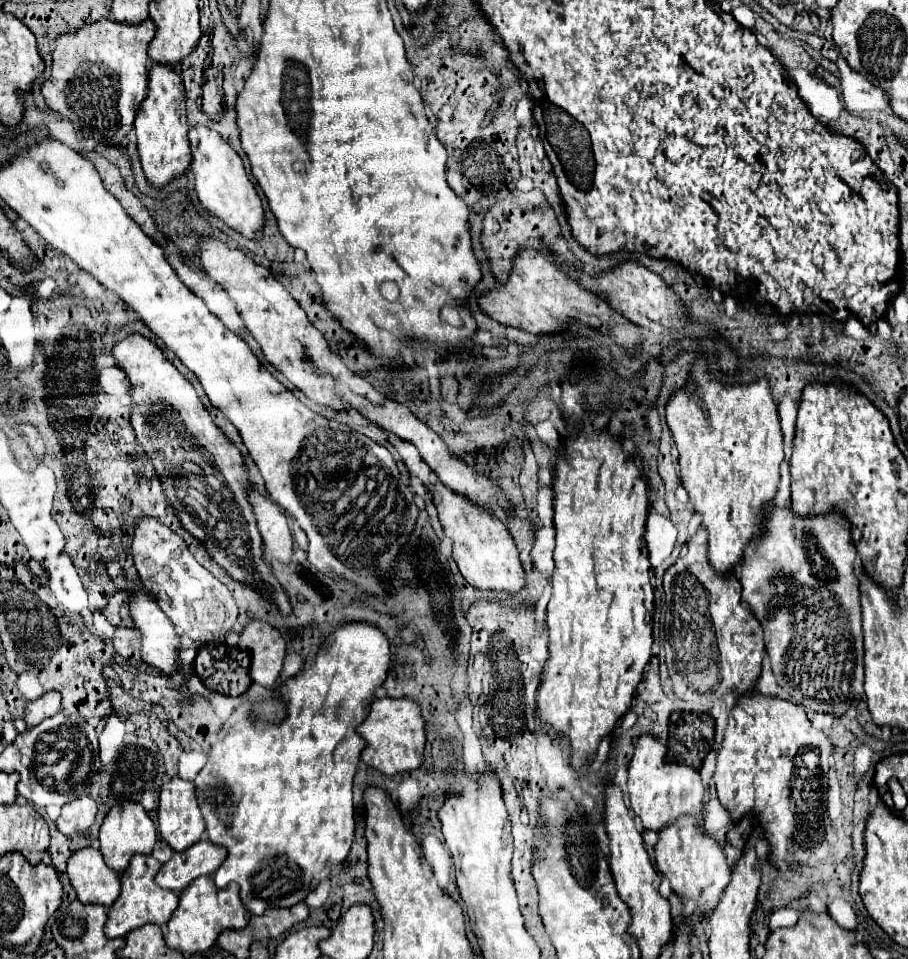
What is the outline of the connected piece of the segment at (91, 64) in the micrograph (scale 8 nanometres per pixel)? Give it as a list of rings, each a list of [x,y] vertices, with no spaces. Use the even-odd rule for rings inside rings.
[[[104,19],[72,35],[60,35],[56,51],[52,53],[52,77],[42,85],[48,107],[72,121],[82,137],[92,137],[102,145],[122,145],[148,93],[146,49],[154,33],[156,27],[152,19],[140,23],[140,27],[122,27],[122,23]]]

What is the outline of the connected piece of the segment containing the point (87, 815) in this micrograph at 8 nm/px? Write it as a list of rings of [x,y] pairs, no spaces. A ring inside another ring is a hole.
[[[82,795],[62,807],[56,827],[64,835],[74,835],[86,831],[94,823],[94,817],[96,817],[96,801],[90,795]]]

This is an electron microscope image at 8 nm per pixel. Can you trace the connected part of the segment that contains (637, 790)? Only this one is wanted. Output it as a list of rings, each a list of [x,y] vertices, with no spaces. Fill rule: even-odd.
[[[644,735],[636,743],[634,757],[628,767],[628,799],[630,809],[636,817],[640,817],[642,827],[646,831],[660,833],[664,827],[672,825],[682,815],[692,815],[698,819],[698,825],[704,829],[704,783],[696,769],[678,765],[678,763],[666,763],[664,761],[666,747],[650,737]]]

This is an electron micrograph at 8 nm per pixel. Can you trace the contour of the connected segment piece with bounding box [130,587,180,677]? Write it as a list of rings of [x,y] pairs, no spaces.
[[[138,587],[130,603],[130,613],[134,627],[142,633],[142,659],[148,665],[158,667],[164,675],[176,675],[180,671],[178,663],[178,635],[170,619],[160,611],[156,599]]]

